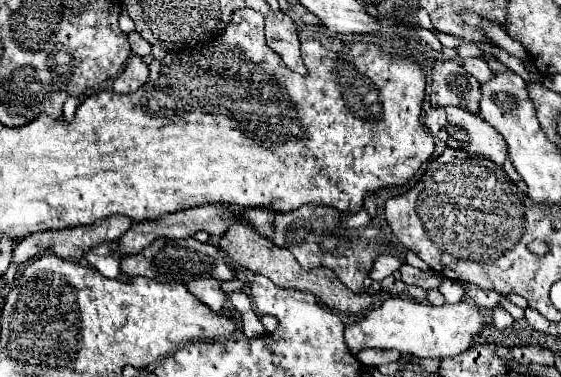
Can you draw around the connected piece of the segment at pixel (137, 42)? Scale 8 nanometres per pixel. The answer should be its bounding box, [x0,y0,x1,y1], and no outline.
[128,32,152,56]

